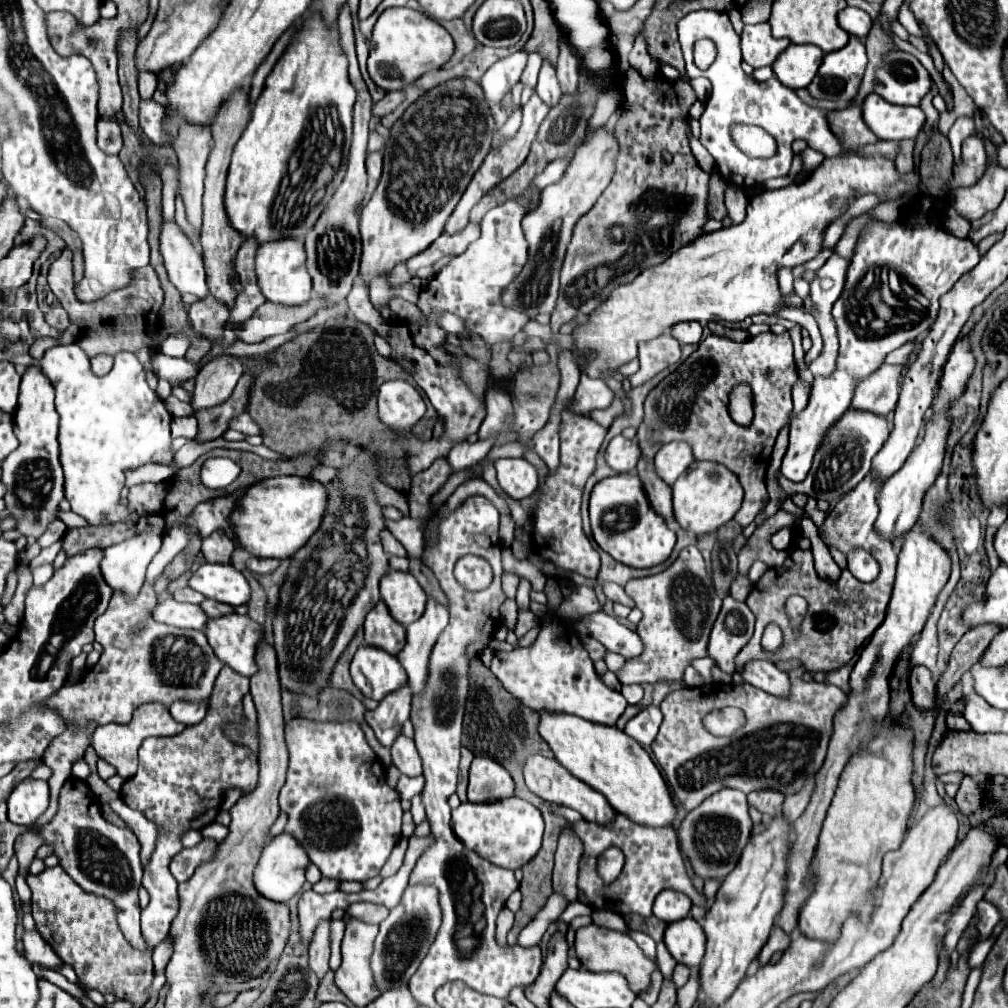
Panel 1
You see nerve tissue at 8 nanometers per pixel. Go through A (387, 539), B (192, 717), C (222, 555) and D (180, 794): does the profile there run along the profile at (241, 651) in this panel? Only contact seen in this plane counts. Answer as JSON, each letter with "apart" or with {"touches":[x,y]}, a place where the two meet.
{"A":"apart","B":"apart","C":"apart","D":{"touches":[236,671]}}

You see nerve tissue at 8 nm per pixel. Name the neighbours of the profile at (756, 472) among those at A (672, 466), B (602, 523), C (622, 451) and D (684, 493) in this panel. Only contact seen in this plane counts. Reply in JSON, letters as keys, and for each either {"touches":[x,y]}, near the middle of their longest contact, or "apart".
{"A":{"touches":[657,452]},"B":{"touches":[648,499]},"C":{"touches":[640,452]},"D":{"touches":[733,473]}}

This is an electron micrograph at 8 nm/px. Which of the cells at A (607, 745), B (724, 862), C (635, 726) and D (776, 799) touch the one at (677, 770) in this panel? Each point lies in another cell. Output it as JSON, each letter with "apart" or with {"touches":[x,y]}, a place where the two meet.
{"A":{"touches":[667,784]},"B":{"touches":[717,791]},"C":{"touches":[659,726]},"D":{"touches":[766,790]}}

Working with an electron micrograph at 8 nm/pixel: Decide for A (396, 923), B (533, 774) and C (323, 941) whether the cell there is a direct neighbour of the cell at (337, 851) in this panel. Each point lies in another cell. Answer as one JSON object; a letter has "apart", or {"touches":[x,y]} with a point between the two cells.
{"A":"apart","B":"apart","C":"apart"}

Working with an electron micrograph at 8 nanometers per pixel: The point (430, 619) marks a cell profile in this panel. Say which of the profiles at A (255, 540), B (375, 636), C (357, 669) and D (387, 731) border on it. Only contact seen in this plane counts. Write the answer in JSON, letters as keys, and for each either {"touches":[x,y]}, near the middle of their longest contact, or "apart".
{"A":"apart","B":{"touches":[405,641]},"C":{"touches":[403,667]},"D":{"touches":[410,689]}}

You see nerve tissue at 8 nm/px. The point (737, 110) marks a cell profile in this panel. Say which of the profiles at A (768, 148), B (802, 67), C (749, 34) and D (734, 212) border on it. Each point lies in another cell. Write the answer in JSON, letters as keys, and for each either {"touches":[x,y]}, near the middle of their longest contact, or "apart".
{"A":{"touches":[759,127]},"B":{"touches":[784,83]},"C":{"touches":[740,49]},"D":{"touches":[737,186]}}

